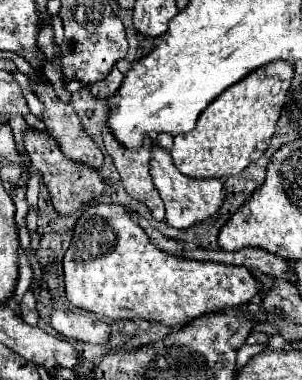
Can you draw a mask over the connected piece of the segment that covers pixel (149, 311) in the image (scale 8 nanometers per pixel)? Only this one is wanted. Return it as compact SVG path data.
M93 205L83 211L75 223L71 245L63 257L65 271L65 293L71 305L109 317L109 319L147 319L159 321L171 327L181 327L187 321L199 317L201 313L219 311L223 307L235 307L247 303L261 291L257 279L249 273L247 267L211 263L211 261L193 261L169 255L151 243L147 233L131 221L123 205Z

